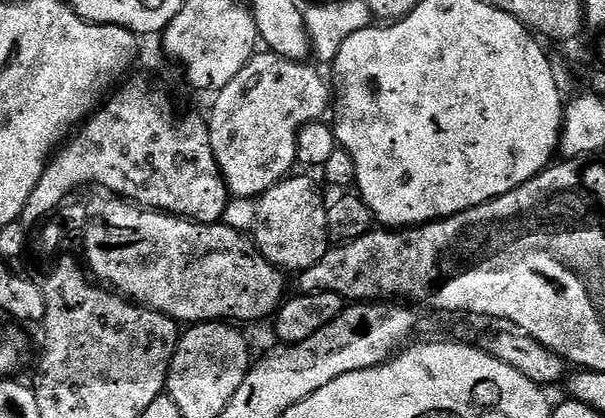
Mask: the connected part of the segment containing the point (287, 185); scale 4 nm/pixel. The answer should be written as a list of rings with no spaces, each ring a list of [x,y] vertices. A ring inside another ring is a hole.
[[[299,174],[286,177],[262,193],[257,203],[254,241],[269,261],[288,271],[303,272],[318,263],[330,249],[328,204],[319,188]]]

